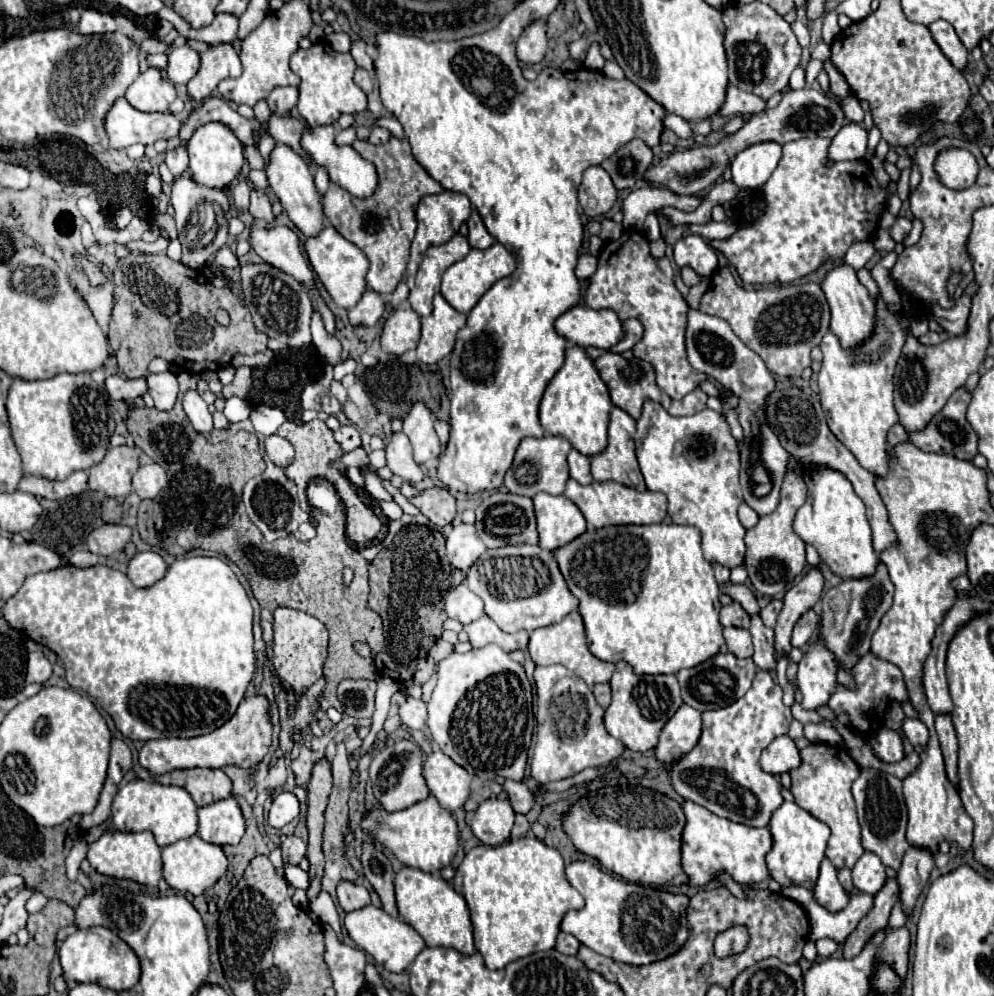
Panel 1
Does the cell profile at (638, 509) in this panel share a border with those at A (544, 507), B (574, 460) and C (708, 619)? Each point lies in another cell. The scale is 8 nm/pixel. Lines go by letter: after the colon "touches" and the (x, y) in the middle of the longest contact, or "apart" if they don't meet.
A: touches (577, 507)
B: touches (579, 482)
C: touches (625, 524)

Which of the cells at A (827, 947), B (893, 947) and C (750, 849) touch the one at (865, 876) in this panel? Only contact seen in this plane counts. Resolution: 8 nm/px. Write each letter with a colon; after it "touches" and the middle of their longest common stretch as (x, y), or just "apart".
A: apart
B: apart
C: apart

